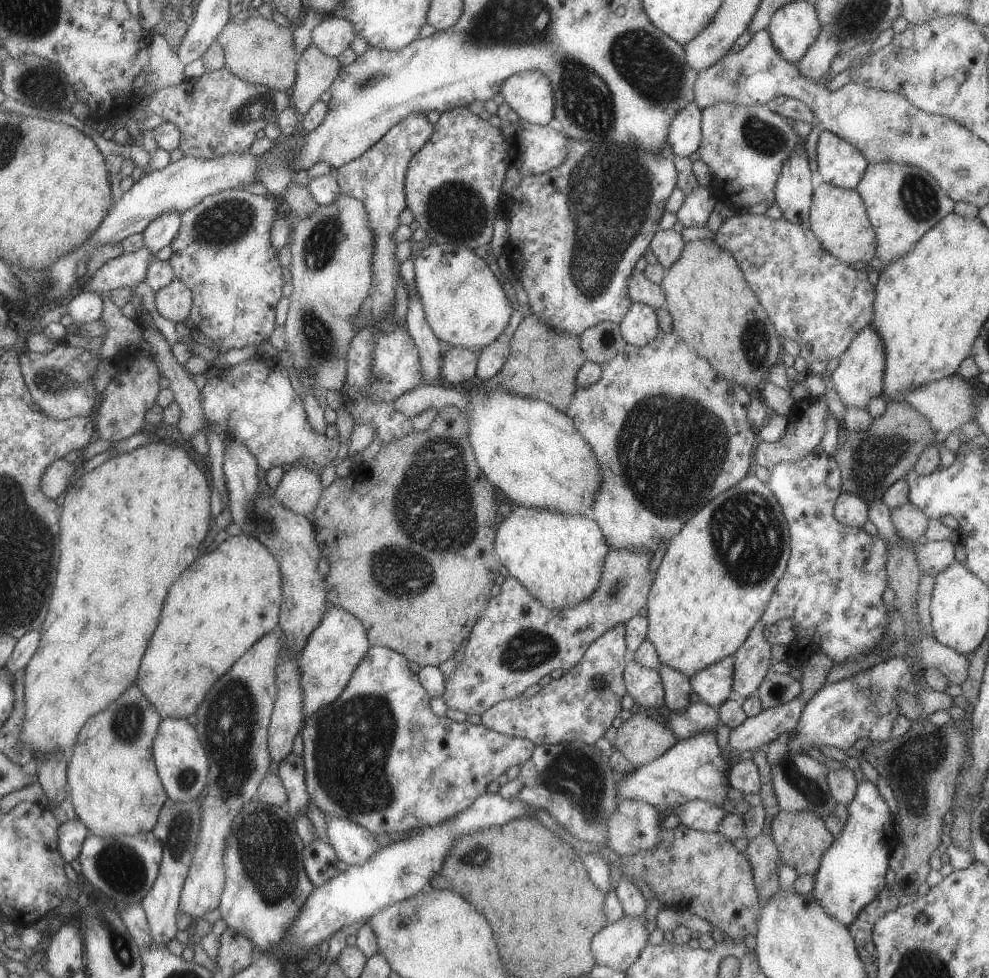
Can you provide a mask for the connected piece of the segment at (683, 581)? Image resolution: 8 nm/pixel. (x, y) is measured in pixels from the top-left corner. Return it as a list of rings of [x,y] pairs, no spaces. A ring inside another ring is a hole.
[[[747,474],[730,490],[718,494],[712,502],[689,518],[672,542],[667,544],[666,554],[654,576],[647,598],[647,638],[655,646],[661,664],[691,679],[707,666],[733,656],[746,642],[754,625],[761,620],[771,594],[785,573],[791,553],[790,539],[791,532],[776,495],[768,484],[752,474]],[[760,520],[766,524],[758,526]]]

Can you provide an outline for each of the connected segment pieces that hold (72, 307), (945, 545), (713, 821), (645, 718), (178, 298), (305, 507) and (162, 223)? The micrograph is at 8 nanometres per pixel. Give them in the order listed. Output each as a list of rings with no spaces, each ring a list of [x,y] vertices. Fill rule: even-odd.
[[[80,289],[65,302],[68,306],[68,314],[72,316],[74,324],[84,324],[92,321],[100,321],[105,307],[100,293],[93,293]]]
[[[950,539],[945,541],[929,541],[927,544],[915,544],[917,559],[924,573],[936,576],[948,568],[954,560],[955,544]]]
[[[700,799],[676,805],[668,811],[678,816],[684,826],[705,833],[716,832],[718,825],[726,816],[722,807]]]
[[[641,713],[622,723],[612,744],[637,769],[668,752],[677,742],[674,732],[648,714]]]
[[[174,279],[168,286],[155,291],[155,303],[158,312],[165,319],[186,324],[193,303],[193,294],[183,281]]]
[[[294,467],[280,480],[275,498],[284,508],[307,515],[316,508],[323,489],[319,474],[308,467]]]
[[[179,212],[163,214],[155,218],[141,233],[145,247],[151,250],[154,256],[176,238],[182,222],[181,214]]]

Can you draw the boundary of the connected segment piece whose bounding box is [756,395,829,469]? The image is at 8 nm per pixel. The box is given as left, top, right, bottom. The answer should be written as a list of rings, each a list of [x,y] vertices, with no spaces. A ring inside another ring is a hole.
[[[820,395],[819,397],[808,396],[798,399],[792,407],[786,434],[776,442],[767,443],[763,441],[758,445],[756,452],[758,465],[771,469],[782,461],[795,463],[803,459],[816,449],[824,438],[827,431],[826,421],[828,418],[829,406],[827,405],[826,395]]]

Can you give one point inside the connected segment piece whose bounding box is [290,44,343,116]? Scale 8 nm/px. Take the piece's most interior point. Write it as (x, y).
(316, 71)

